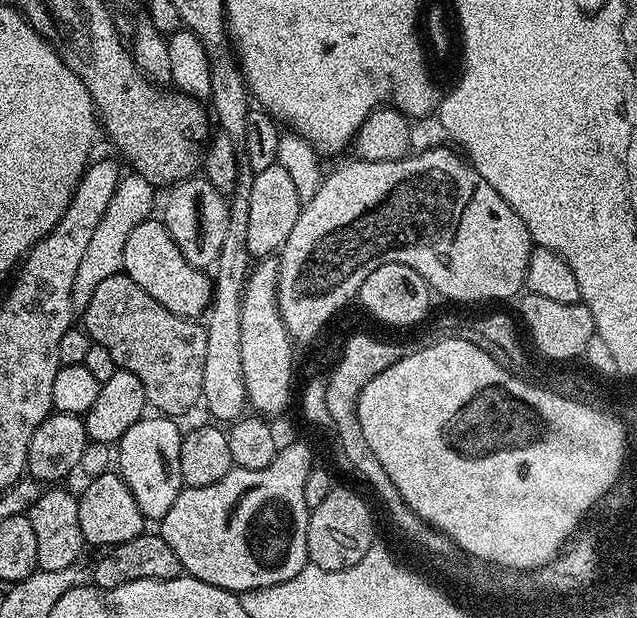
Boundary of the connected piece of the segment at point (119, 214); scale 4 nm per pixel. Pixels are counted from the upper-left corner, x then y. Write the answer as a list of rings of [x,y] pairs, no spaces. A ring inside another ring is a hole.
[[[137,173],[123,174],[118,180],[118,188],[113,197],[108,201],[108,209],[104,217],[100,217],[100,225],[92,237],[92,245],[80,257],[80,269],[74,282],[74,306],[85,309],[88,301],[92,301],[92,293],[96,293],[96,285],[108,277],[119,274],[122,271],[124,261],[124,241],[128,241],[128,233],[136,229],[145,219],[151,218],[154,207],[154,195],[156,188],[150,184],[144,176]]]

